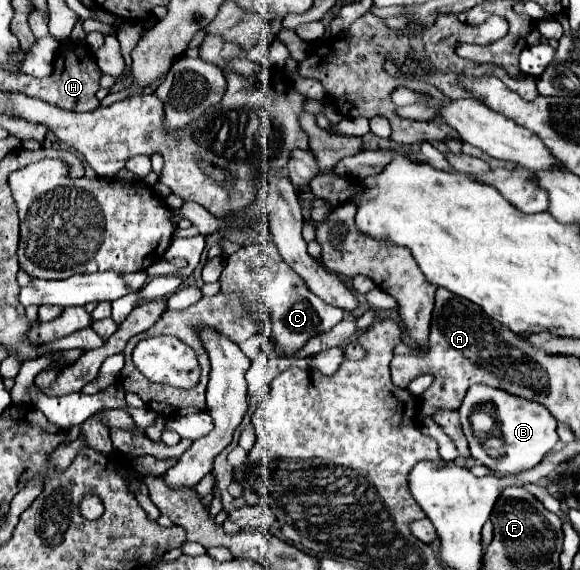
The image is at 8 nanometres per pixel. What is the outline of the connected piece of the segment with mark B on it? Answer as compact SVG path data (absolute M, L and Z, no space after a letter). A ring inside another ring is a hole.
M474 384L466 392L466 398L462 400L462 406L458 408L464 434L470 444L472 456L482 462L488 468L494 468L498 472L516 474L522 470L528 470L536 466L546 452L550 452L558 444L556 434L556 420L554 416L538 402L524 400L520 396L508 394L500 388L492 388L486 384ZM476 412L486 412L494 420L494 430L474 430L472 428L472 416ZM496 446L496 450L492 450ZM496 454L496 456L492 456Z

